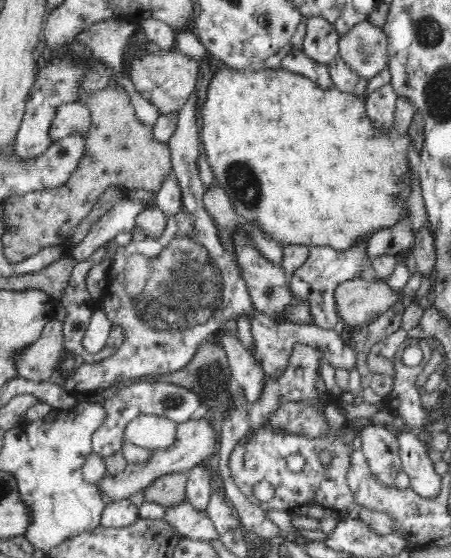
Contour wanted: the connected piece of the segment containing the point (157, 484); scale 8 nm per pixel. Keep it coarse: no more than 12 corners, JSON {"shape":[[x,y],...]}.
{"shape":[[187,474],[161,475],[144,491],[164,509],[183,503]]}

